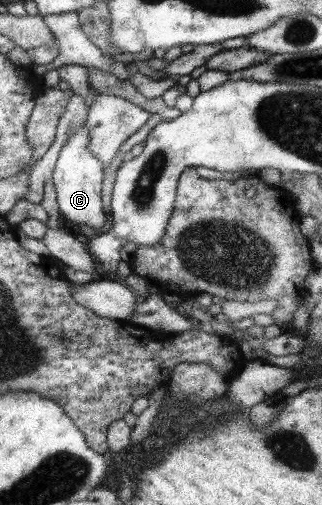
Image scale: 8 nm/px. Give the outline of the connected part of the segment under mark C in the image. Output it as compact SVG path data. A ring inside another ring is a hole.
M86 123L74 131L66 145L62 147L52 173L52 181L56 187L59 213L68 221L71 228L82 228L84 231L93 232L101 230L106 223L106 213L102 208L102 179L105 166L100 158L88 149L90 133Z

